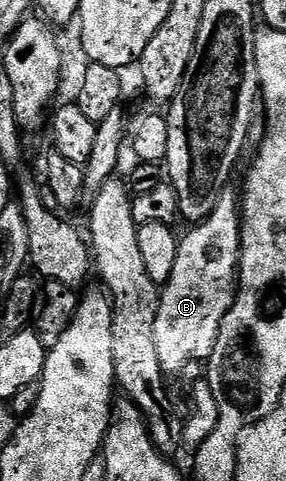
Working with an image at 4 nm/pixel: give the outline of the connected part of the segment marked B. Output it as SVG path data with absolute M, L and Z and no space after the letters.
M229 191L222 192L213 210L190 229L186 237L178 240L175 271L160 290L161 302L155 315L155 351L166 375L177 375L192 360L208 362L215 347L223 315L235 296L237 262L241 257L238 198Z

